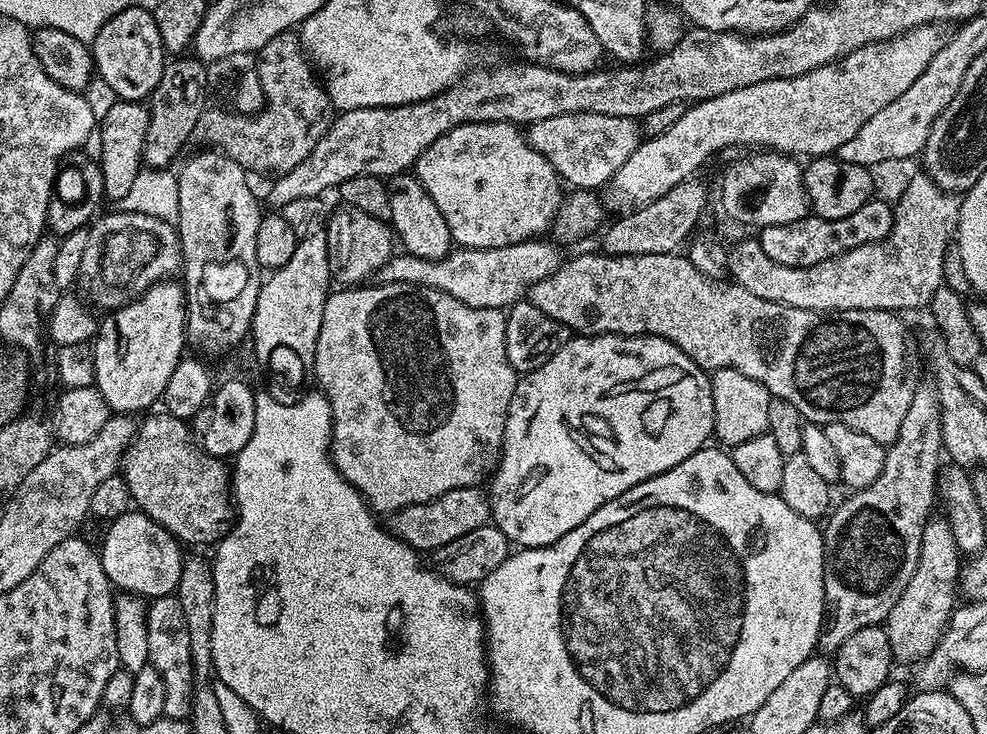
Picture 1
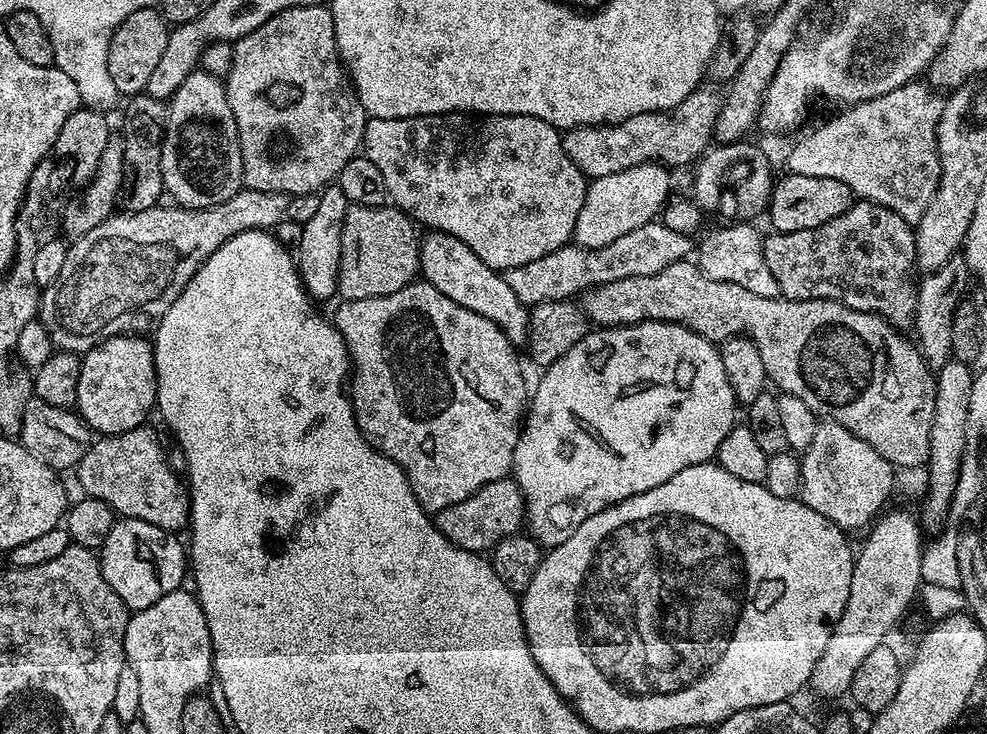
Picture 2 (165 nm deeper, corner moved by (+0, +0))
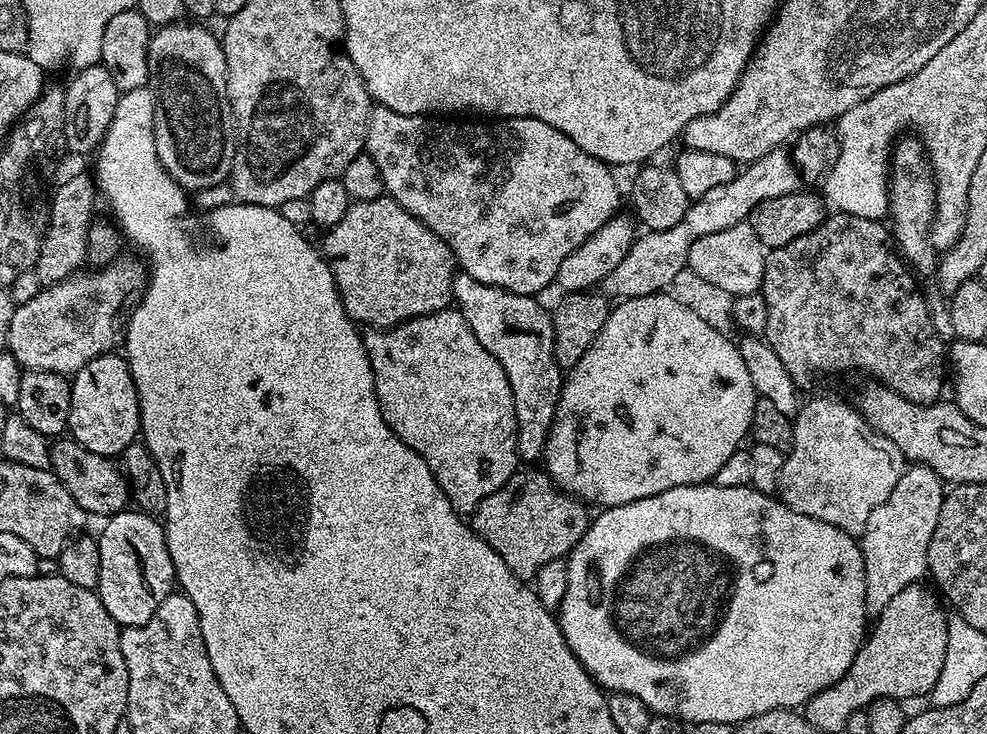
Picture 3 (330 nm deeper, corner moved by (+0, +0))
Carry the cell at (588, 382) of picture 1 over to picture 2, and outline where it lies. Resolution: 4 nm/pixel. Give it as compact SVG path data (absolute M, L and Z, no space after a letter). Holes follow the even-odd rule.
M647 320L641 324L628 324L624 328L597 327L589 330L582 342L574 342L574 346L570 346L570 350L566 350L566 354L562 354L558 362L543 369L541 376L544 377L537 382L536 388L534 384L526 404L526 415L522 421L518 446L514 450L510 476L519 486L524 499L527 531L545 549L556 548L566 542L566 538L570 538L570 534L574 534L574 530L578 530L578 526L586 522L586 518L612 508L626 498L637 496L646 490L654 490L654 486L662 486L662 482L670 482L670 478L674 478L678 470L686 470L686 466L709 463L715 457L718 446L722 446L722 438L726 438L726 434L730 434L730 430L738 424L738 401L734 386L730 386L730 378L722 366L719 347L713 341L702 338L702 334L681 324Z

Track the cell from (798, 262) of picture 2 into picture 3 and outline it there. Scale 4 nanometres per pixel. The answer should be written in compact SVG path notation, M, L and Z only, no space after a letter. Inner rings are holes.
M836 212L825 218L818 227L810 230L810 234L802 234L802 238L794 238L794 242L786 242L786 246L771 249L764 257L764 281L760 291L766 298L766 330L763 339L778 354L782 366L796 383L797 388L807 390L815 382L816 376L832 372L869 372L873 381L879 382L885 388L902 394L915 404L935 404L941 399L940 391L946 388L946 344L936 336L934 312L922 297L916 293L917 277L910 271L907 263L898 255L894 247L893 237L889 229L881 221L870 218L858 218L845 212Z

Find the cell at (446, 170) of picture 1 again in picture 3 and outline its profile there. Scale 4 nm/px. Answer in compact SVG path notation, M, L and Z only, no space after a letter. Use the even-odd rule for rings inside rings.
M373 107L372 118L368 121L368 133L364 147L366 154L374 158L374 163L378 165L378 170L382 174L382 182L387 195L398 202L414 218L418 218L446 246L450 246L452 255L456 258L459 271L470 274L470 278L478 278L478 282L486 282L486 286L498 286L502 290L510 290L514 294L522 294L533 298L539 297L540 291L547 284L551 285L558 274L558 266L562 266L562 261L569 254L574 254L594 230L606 226L612 217L621 211L620 208L620 188L616 185L616 180L612 177L613 169L609 165L603 164L598 158L586 154L562 130L554 130L546 122L538 118L529 116L506 116L503 118L484 118L481 124L463 124L460 118L433 118L431 115L407 116L398 114L389 108Z

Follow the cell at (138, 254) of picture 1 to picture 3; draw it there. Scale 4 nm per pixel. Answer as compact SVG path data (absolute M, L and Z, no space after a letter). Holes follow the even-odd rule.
M121 255L107 264L97 267L96 272L81 270L68 276L62 282L41 287L40 292L30 302L17 304L14 318L10 318L10 334L7 351L20 363L21 369L38 372L58 372L74 374L94 358L119 349L124 343L124 333L131 311L140 303L148 283L149 273L136 260Z

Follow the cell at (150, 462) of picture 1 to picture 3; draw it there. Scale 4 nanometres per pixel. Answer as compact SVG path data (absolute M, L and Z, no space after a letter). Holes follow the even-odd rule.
M56 438L50 444L49 462L50 471L56 475L58 482L62 482L62 486L66 486L71 497L89 517L107 518L129 507L128 479L124 476L121 465L113 457L94 454L81 446L77 440Z

